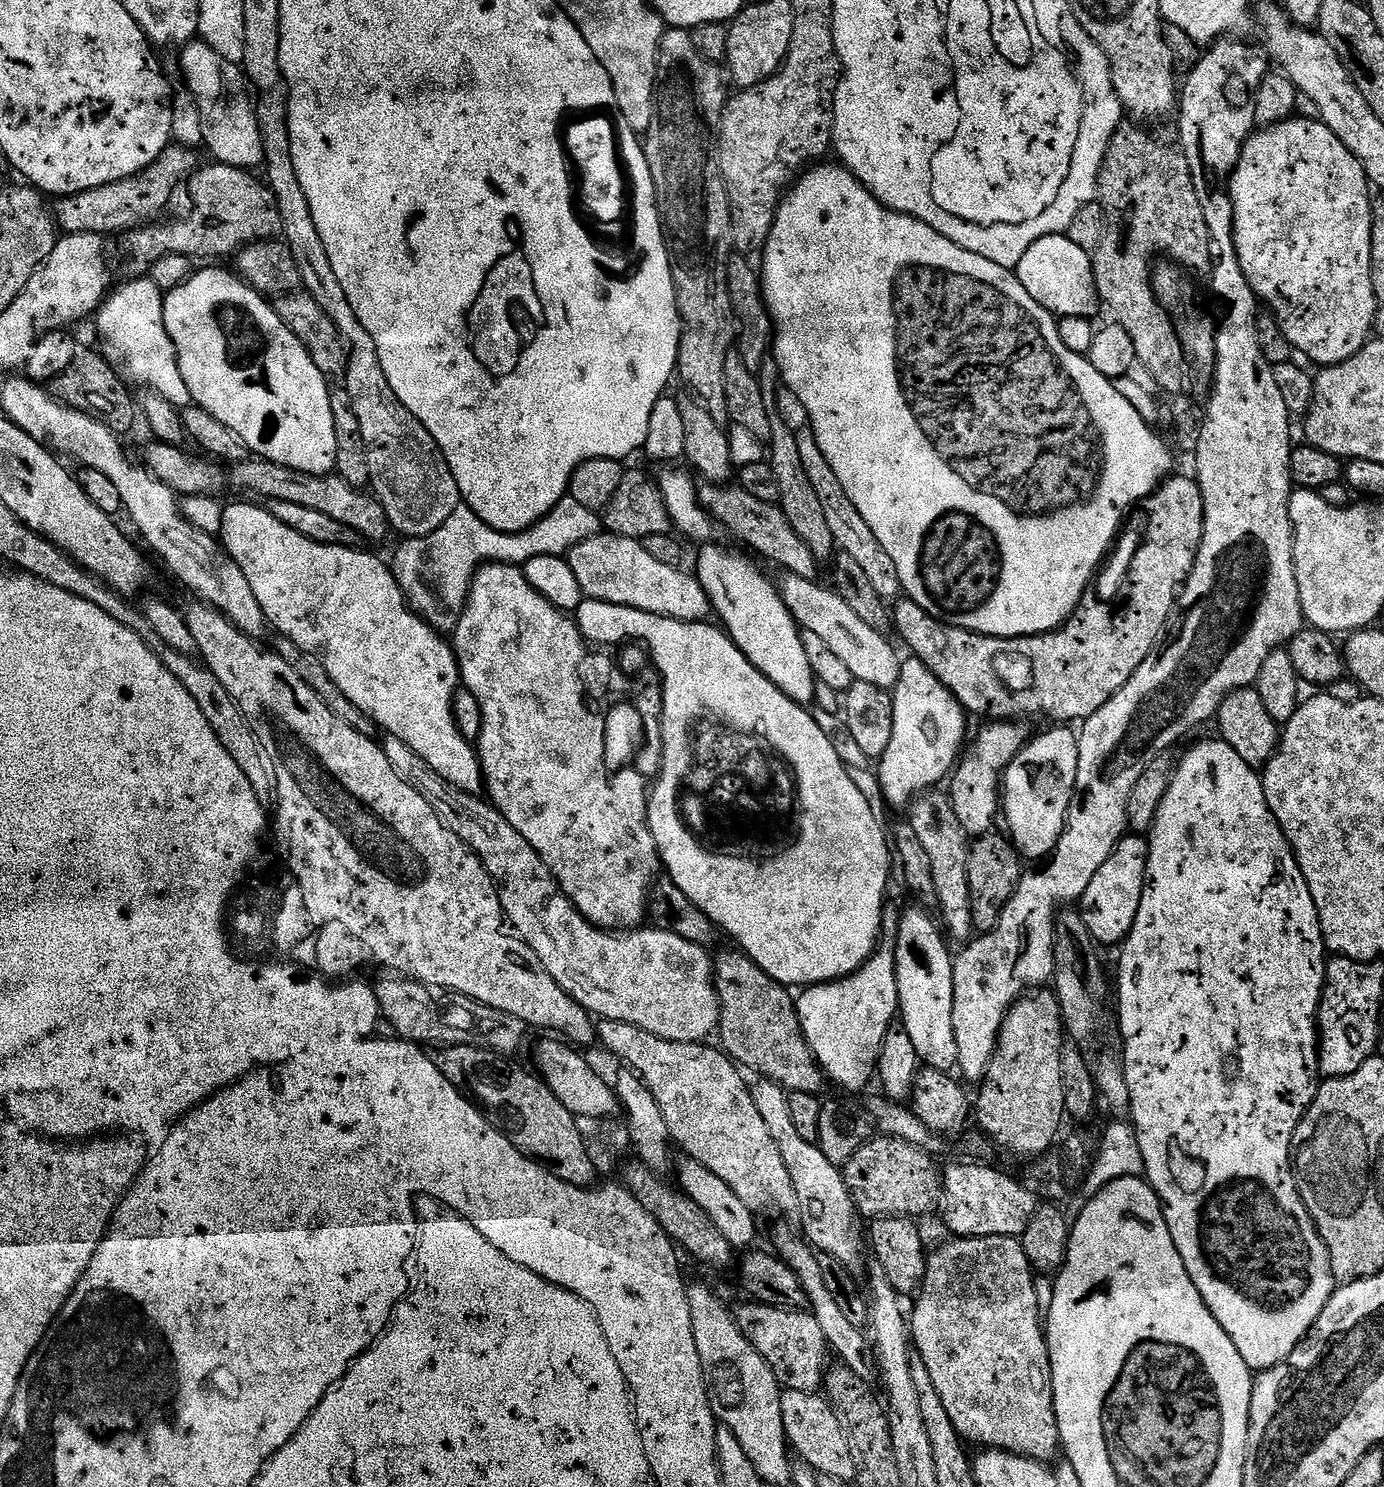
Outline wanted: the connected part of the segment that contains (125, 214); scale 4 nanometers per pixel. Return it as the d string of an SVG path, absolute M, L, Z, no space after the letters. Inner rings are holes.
M169 146L150 167L141 170L137 176L110 182L106 186L94 186L94 190L82 190L78 194L59 197L50 208L57 229L70 236L94 234L108 238L111 232L124 234L149 222L159 221L176 187L179 184L181 187L196 171L196 155L193 149Z

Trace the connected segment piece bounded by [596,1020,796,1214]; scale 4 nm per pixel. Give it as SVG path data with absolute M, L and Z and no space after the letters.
M600 1020L596 1024L596 1035L599 1043L604 1043L608 1052L613 1052L624 1064L629 1064L631 1071L642 1081L645 1089L658 1102L660 1116L666 1118L668 1135L671 1143L681 1148L684 1156L694 1158L711 1170L750 1206L757 1214L763 1212L796 1212L796 1195L794 1182L790 1182L790 1170L786 1170L786 1162L782 1162L782 1154L770 1138L770 1129L762 1122L762 1114L758 1114L758 1106L754 1106L752 1089L749 1081L744 1081L741 1069L737 1067L731 1056L719 1047L711 1048L711 1043L670 1042L666 1038L658 1038L638 1026L630 1026L617 1020Z

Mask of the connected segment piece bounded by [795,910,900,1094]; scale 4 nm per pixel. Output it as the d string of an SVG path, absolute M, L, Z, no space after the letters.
M892 910L885 911L882 925L883 939L877 943L876 951L871 958L849 976L841 980L831 980L829 984L814 984L803 989L801 996L795 997L798 1022L802 1028L802 1034L824 1071L825 1077L832 1080L840 1088L845 1088L845 1093L856 1094L868 1083L873 1082L877 1075L880 1050L888 1027L897 1019L900 1011L900 999L898 998L898 978L896 977L896 931L900 925L897 913Z

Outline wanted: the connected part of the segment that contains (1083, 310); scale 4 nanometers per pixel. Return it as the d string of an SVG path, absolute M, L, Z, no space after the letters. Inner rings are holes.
M1066 234L1043 236L1034 242L1014 271L1022 286L1026 286L1026 294L1053 316L1095 317L1098 297L1091 255L1082 246L1074 246Z

